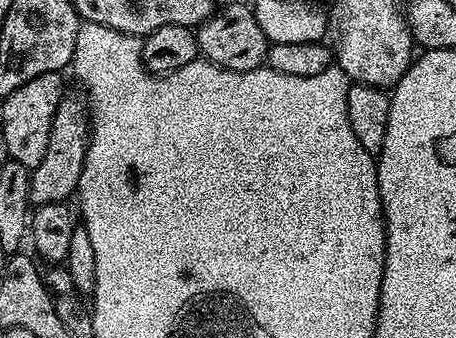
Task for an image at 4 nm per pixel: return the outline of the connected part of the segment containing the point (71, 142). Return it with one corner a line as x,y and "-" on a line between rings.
70,96
63,97
62,103
56,108
56,116
52,116
52,132
48,136
48,149
44,151
44,160
40,160
38,166
30,170
30,200
34,206
44,204
56,204
73,199
78,193
80,184
80,172
84,170
84,156
88,141
88,118
84,113
84,106

